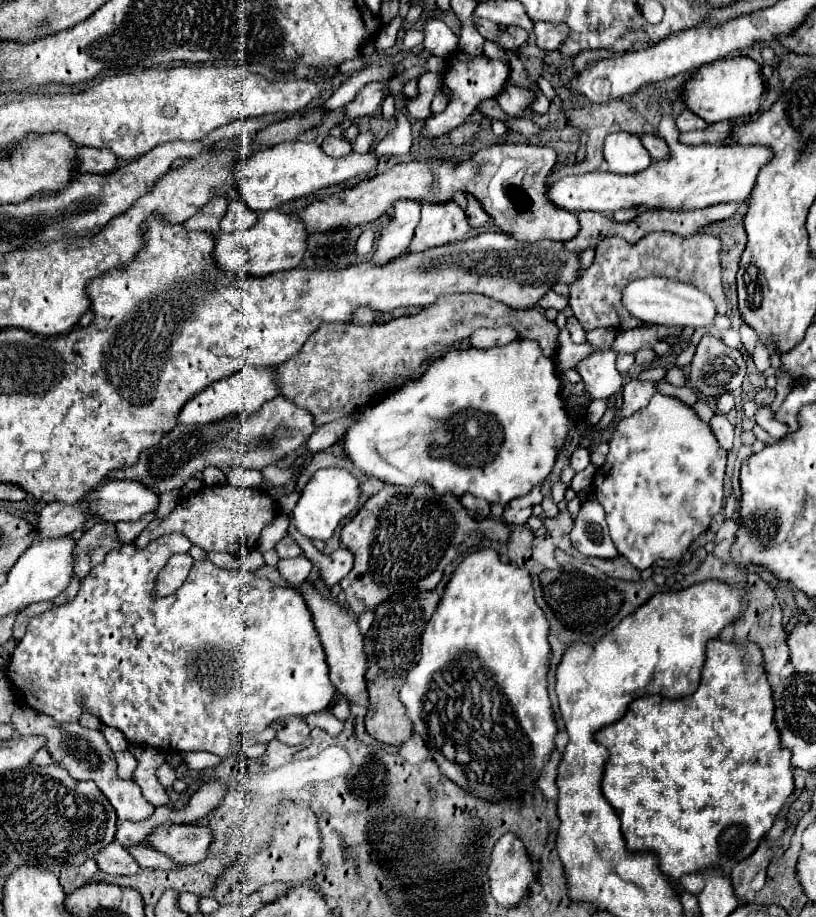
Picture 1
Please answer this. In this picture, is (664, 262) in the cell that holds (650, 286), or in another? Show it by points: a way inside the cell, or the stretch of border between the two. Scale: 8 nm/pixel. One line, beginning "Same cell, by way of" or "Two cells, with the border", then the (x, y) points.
Two cells, with the border (646, 325), (641, 319), (634, 317), (623, 304), (624, 289), (632, 281), (651, 276), (665, 277), (696, 287), (697, 290), (705, 293), (708, 297)

